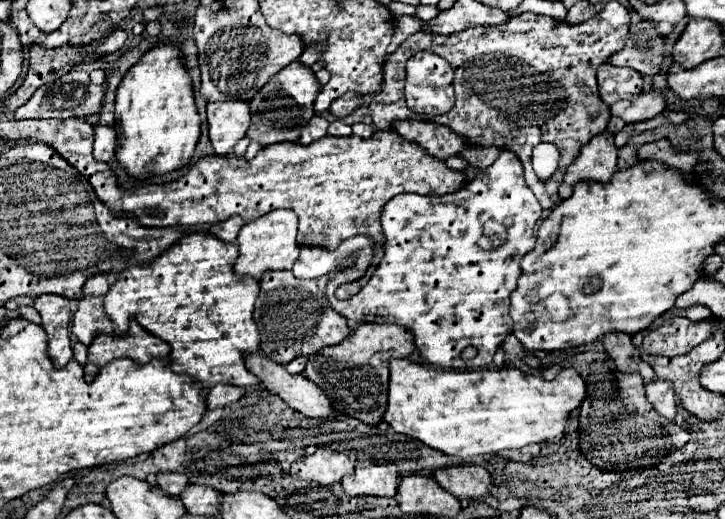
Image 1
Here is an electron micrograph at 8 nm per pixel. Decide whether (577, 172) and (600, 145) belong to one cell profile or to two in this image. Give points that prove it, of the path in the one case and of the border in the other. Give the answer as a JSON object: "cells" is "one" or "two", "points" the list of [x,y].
{"cells":"one","points":[[588,158]]}

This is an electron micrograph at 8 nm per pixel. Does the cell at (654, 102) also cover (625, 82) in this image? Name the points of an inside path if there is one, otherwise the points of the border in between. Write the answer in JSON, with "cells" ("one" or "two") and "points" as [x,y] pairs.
{"cells":"two","points":[[611,106],[614,105],[614,103],[623,100],[636,99],[636,97],[638,97],[638,95],[641,95],[643,92]]}

